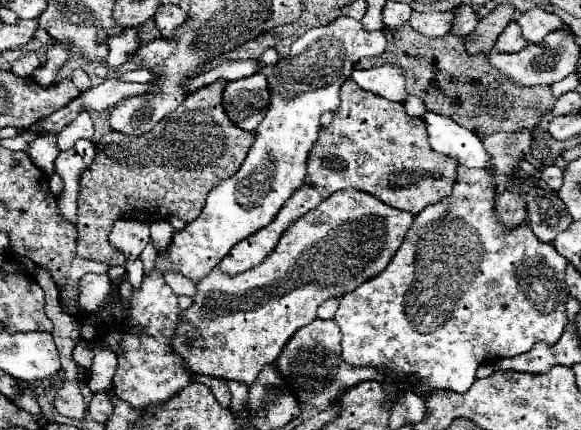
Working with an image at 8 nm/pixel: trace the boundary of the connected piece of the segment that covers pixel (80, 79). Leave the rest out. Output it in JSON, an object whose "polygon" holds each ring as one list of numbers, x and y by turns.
{"polygon":[[75,70,73,76,71,76,71,80,73,80,73,84,75,84,81,92,87,92,87,90,91,88,91,80,89,80,87,72,83,72,83,70]]}

